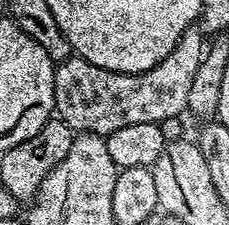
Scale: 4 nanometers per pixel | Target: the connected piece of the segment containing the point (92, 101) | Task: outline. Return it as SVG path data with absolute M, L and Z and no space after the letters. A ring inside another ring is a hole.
M202 28L187 29L177 47L157 67L140 73L105 71L105 67L93 67L83 57L70 56L55 67L55 113L76 134L96 133L107 138L121 127L132 123L157 123L174 116L182 118L188 112L189 91L197 76L197 67L205 52L205 33Z

